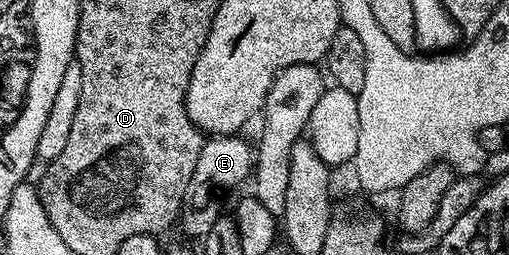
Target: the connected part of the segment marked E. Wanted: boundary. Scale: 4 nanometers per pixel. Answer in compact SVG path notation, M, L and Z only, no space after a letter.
M241 135L212 136L203 143L200 150L200 158L196 161L196 170L192 170L192 182L188 182L185 207L190 207L190 217L186 220L186 228L190 232L205 233L218 221L220 209L218 209L218 195L229 188L238 188L242 183L251 179L256 152L246 140L241 140Z

